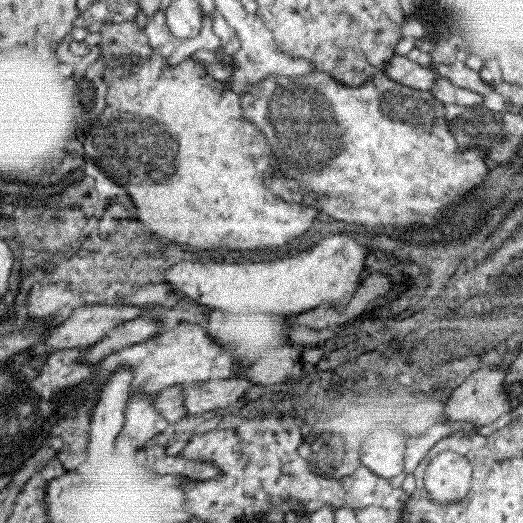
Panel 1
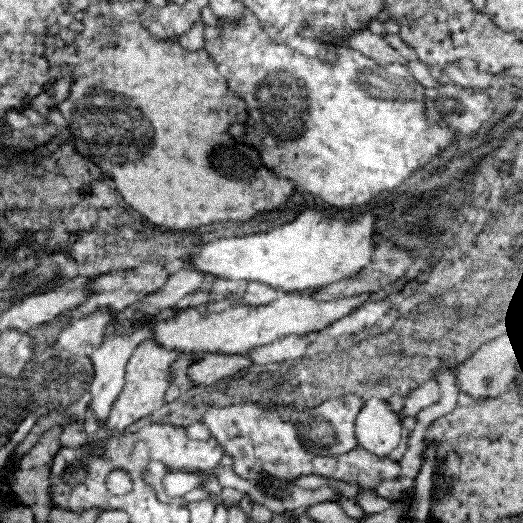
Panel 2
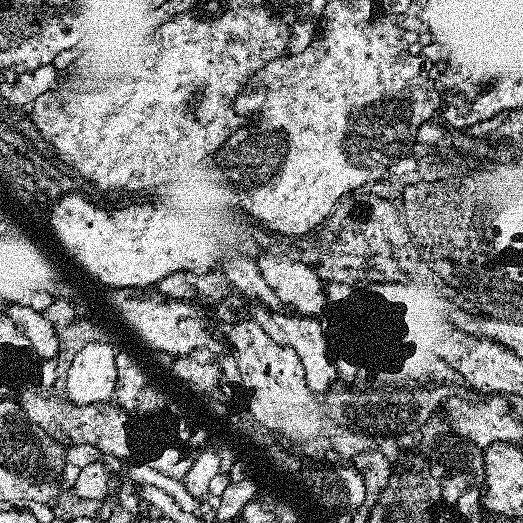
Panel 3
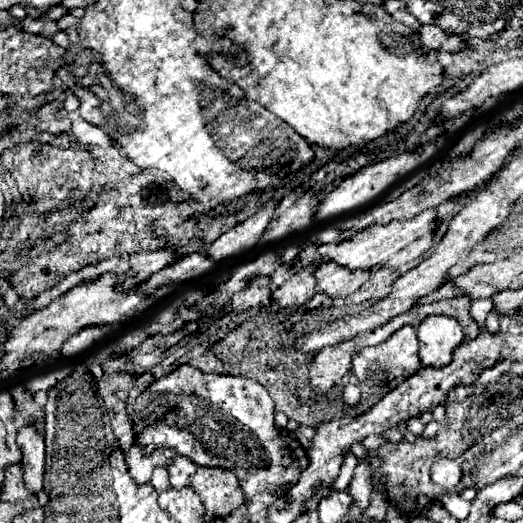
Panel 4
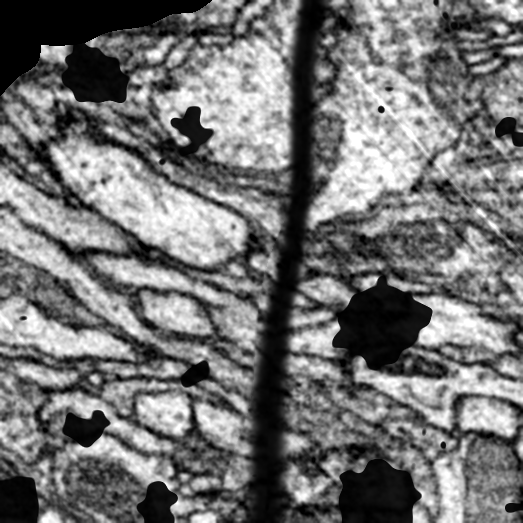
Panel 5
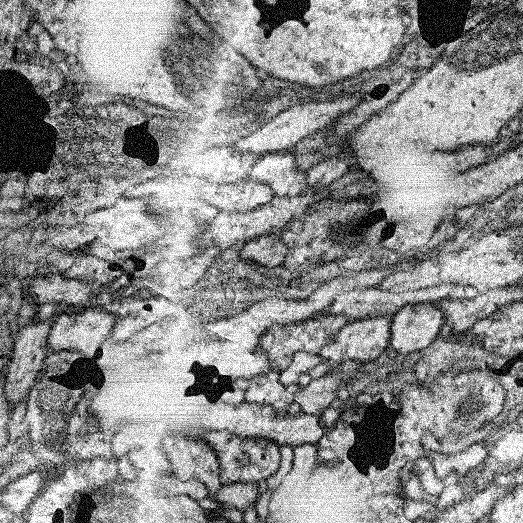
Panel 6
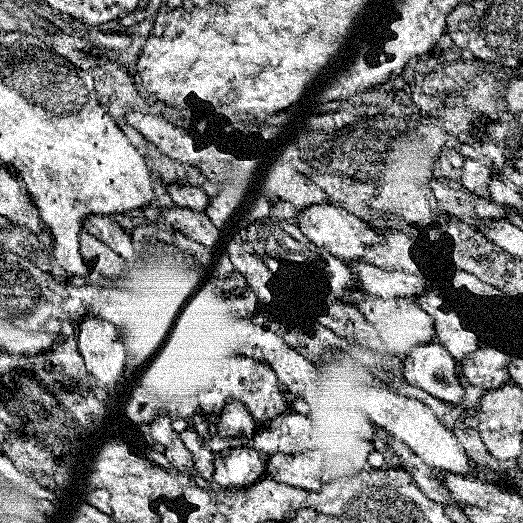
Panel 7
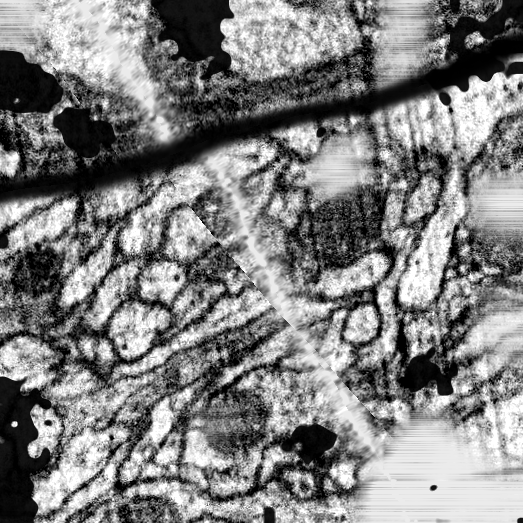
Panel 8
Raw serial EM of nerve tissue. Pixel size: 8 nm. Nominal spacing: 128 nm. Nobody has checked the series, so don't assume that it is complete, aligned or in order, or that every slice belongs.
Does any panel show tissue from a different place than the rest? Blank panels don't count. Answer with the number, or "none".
none

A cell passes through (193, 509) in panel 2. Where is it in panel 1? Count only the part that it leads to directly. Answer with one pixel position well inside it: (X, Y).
(263, 476)

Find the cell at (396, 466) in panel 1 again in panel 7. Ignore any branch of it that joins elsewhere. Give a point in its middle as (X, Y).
(103, 353)

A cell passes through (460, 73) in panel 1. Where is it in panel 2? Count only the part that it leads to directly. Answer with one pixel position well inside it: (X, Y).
(464, 76)

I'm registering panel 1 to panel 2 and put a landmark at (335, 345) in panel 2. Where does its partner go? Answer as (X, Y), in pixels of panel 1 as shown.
(347, 357)

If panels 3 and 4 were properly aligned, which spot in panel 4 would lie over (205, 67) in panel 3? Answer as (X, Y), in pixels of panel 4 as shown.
(295, 42)

